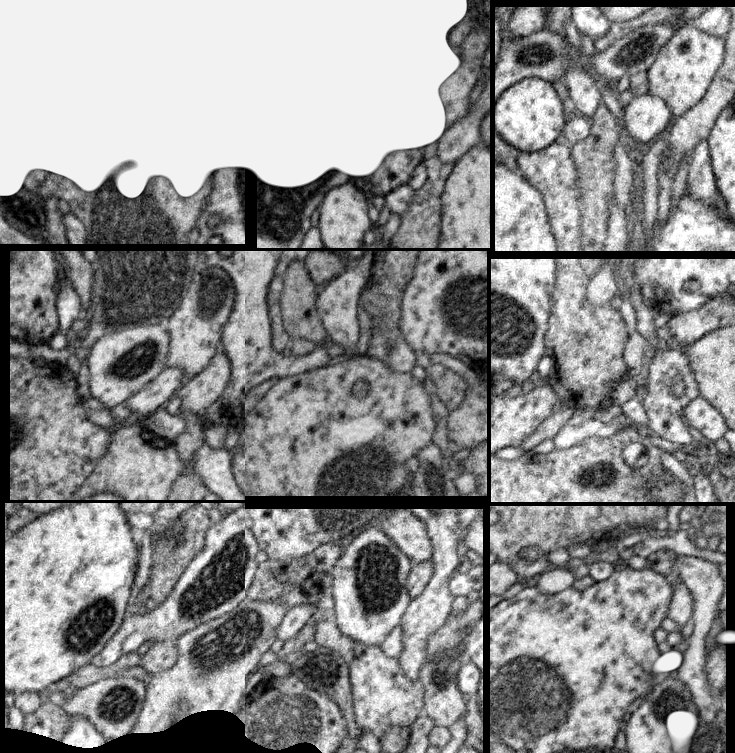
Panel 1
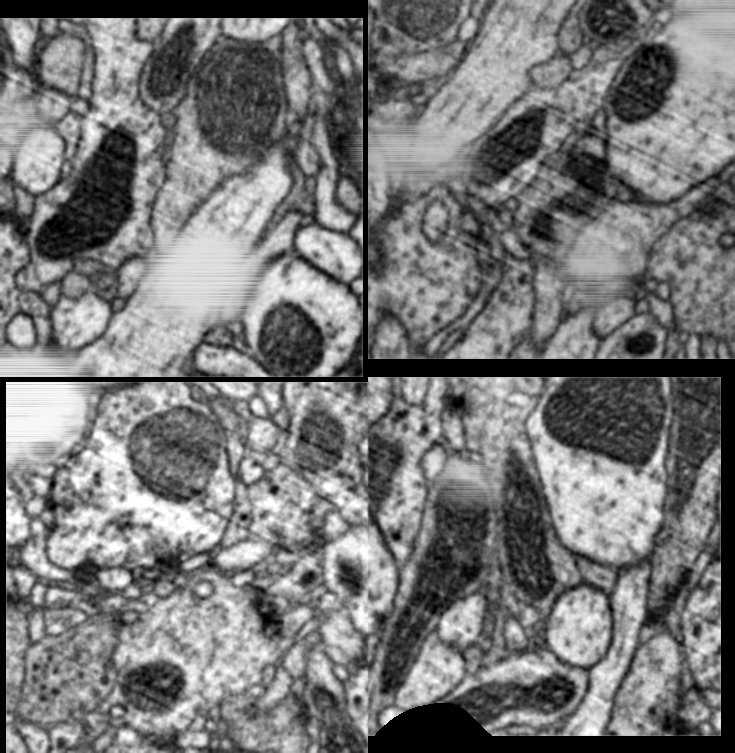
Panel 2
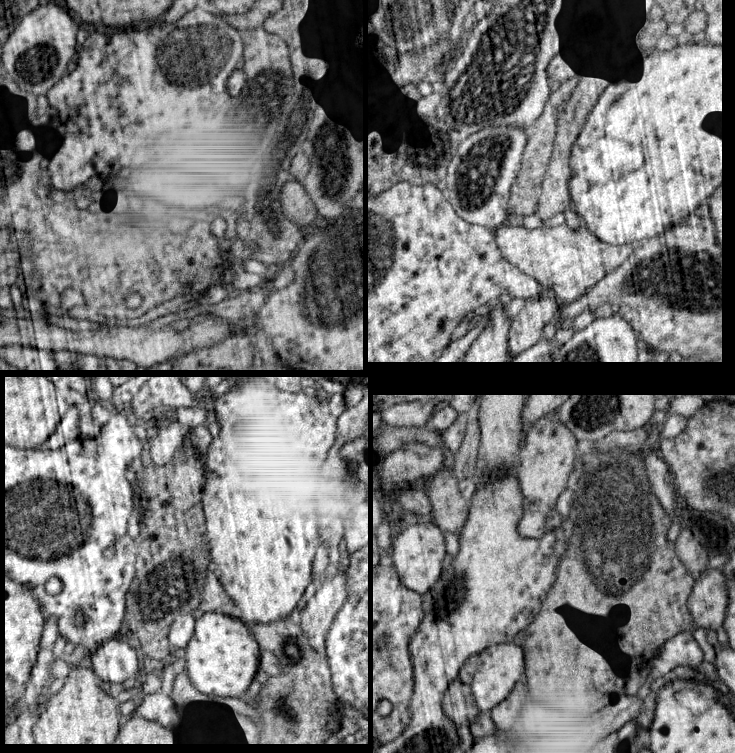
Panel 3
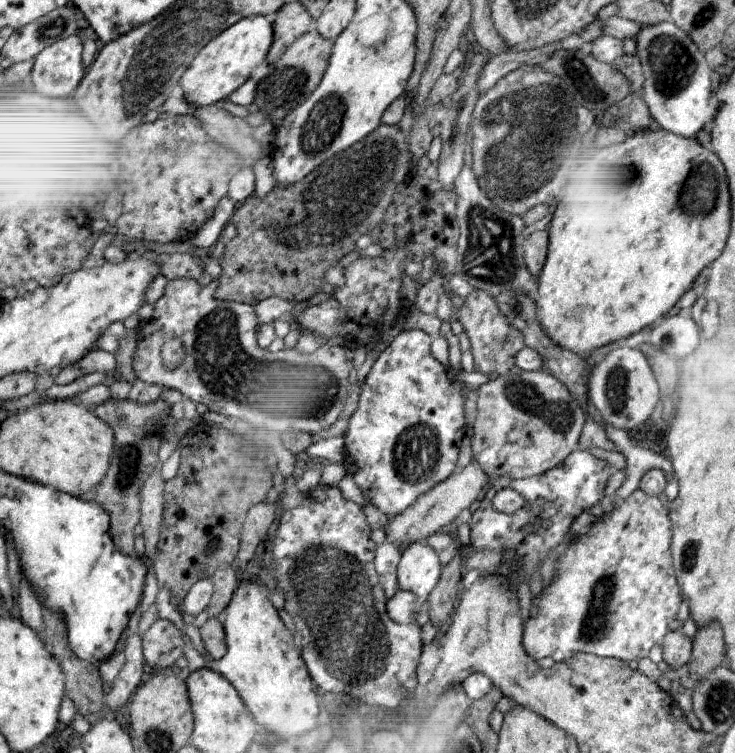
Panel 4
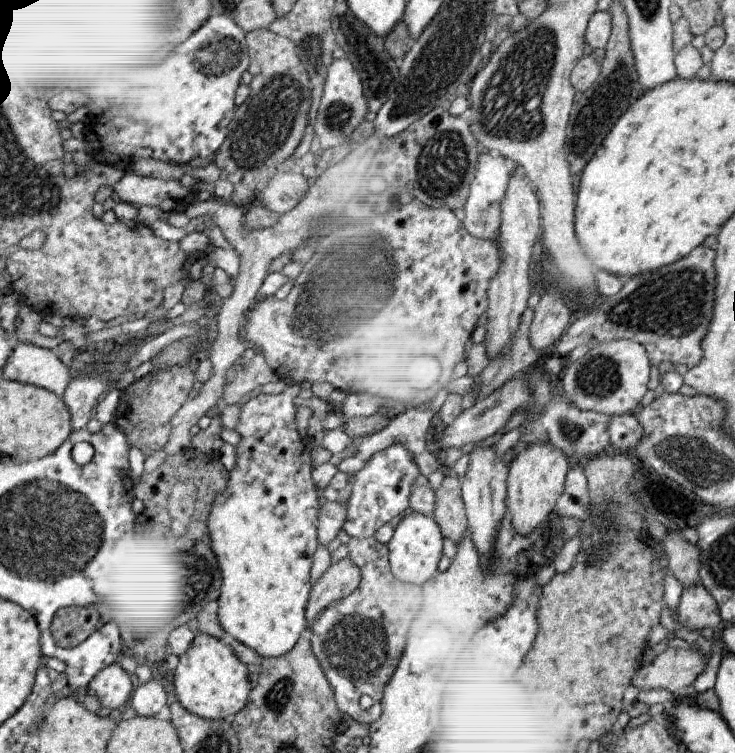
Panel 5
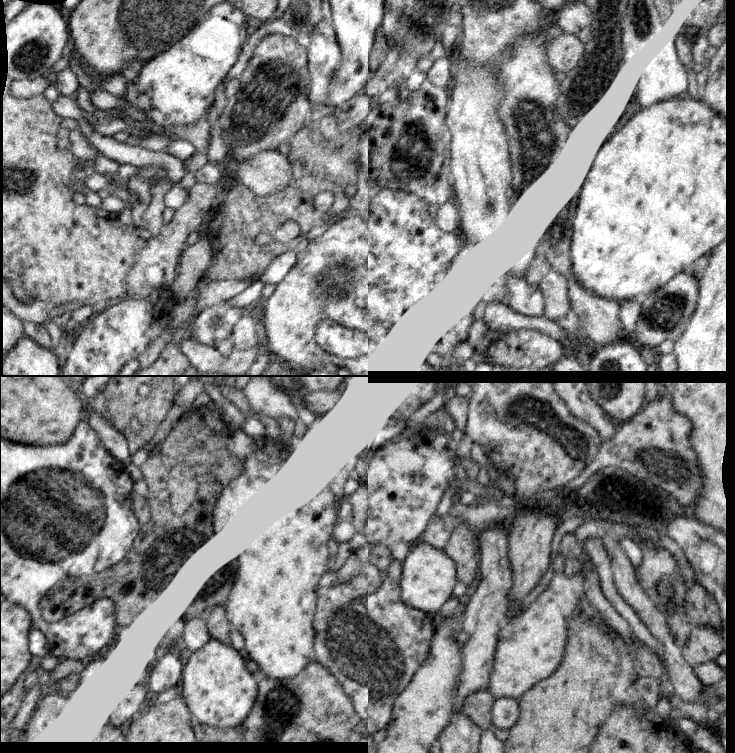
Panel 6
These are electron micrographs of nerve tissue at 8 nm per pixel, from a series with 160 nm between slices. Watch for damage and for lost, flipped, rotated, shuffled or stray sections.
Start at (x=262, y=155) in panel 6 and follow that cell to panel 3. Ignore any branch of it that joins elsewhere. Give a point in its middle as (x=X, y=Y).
(x=295, y=205)

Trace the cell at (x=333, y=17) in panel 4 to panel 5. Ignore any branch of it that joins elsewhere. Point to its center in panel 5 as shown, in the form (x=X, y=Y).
(x=342, y=108)

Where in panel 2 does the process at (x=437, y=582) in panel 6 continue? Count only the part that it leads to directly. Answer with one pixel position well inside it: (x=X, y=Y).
(x=36, y=167)

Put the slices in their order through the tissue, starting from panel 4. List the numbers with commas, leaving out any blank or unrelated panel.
4, 6, 5, 3, 1, 2

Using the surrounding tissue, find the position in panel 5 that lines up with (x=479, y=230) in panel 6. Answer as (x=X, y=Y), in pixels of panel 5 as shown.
(x=504, y=249)

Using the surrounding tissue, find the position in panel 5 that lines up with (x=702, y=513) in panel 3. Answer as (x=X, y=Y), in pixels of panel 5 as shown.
(x=697, y=495)

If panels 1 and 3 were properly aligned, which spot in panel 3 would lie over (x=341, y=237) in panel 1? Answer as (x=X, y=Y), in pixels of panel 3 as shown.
(x=418, y=528)

